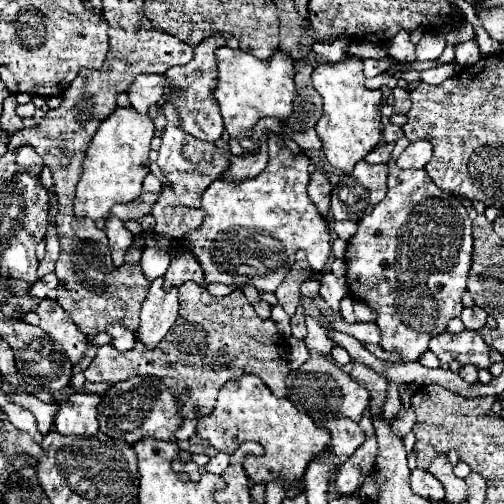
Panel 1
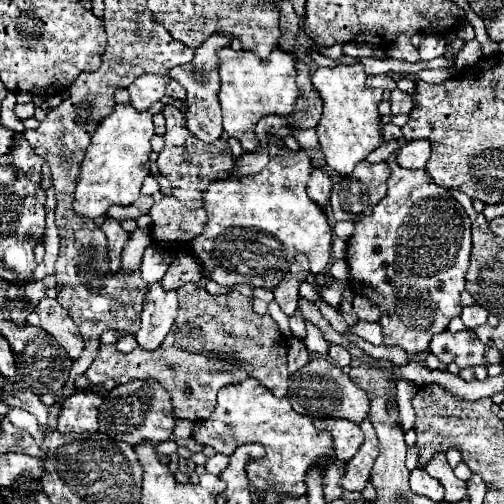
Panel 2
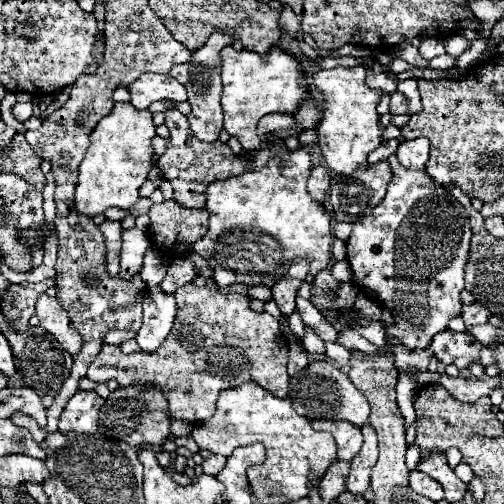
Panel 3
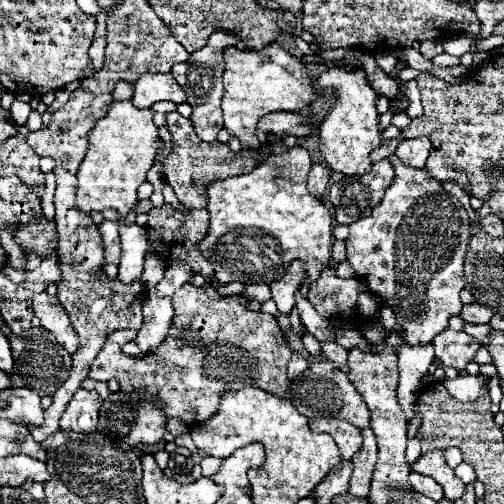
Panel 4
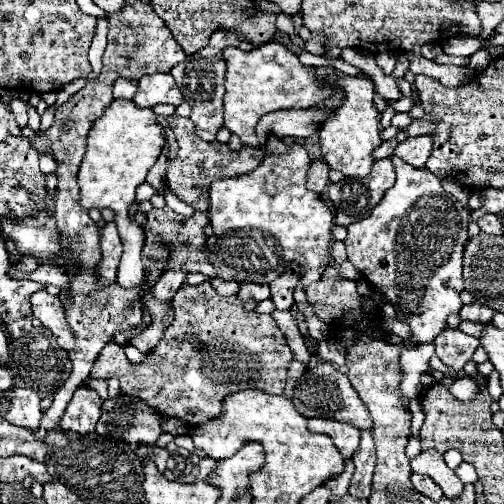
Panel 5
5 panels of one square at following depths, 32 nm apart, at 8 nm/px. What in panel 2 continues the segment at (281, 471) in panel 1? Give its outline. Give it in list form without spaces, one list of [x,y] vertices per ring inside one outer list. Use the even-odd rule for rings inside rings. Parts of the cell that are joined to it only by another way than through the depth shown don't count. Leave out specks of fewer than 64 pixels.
[[[252,376],[238,384],[228,384],[218,392],[216,410],[210,418],[196,422],[194,436],[196,442],[212,446],[216,452],[227,456],[232,455],[237,447],[246,442],[260,442],[266,448],[266,458],[250,460],[246,464],[246,474],[252,486],[258,488],[262,494],[270,486],[274,486],[280,494],[288,496],[306,494],[306,470],[334,456],[332,436],[326,430],[314,428],[308,416],[298,414],[286,398],[276,398],[266,386],[262,386]]]

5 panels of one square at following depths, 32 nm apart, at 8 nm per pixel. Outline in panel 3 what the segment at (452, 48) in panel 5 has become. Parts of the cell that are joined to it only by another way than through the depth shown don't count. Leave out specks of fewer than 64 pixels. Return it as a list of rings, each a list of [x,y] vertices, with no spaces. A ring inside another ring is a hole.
[[[452,36],[452,38],[448,38],[446,42],[444,42],[444,46],[446,46],[446,52],[450,54],[450,56],[460,56],[466,48],[468,48],[468,40],[466,38],[462,38],[462,36]]]

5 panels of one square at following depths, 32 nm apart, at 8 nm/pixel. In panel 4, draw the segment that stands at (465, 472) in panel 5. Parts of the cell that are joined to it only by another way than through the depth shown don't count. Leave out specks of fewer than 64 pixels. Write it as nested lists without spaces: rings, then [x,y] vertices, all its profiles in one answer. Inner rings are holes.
[[[462,462],[460,466],[456,466],[456,468],[454,468],[454,472],[458,474],[458,478],[460,478],[464,484],[470,484],[470,482],[474,482],[474,480],[476,480],[474,468],[472,468],[470,464],[466,464],[466,462]]]

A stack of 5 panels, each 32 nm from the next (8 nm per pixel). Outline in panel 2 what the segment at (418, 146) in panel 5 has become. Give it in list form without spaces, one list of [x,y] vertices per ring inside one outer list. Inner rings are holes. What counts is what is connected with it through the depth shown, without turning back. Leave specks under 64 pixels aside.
[[[414,140],[400,150],[396,162],[402,168],[424,168],[426,162],[430,160],[430,154],[432,154],[432,146],[428,140]]]

